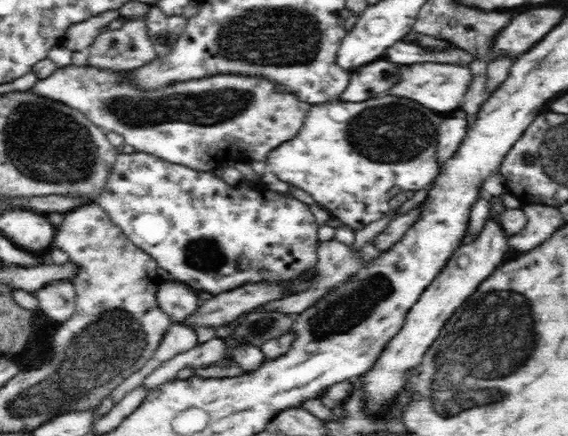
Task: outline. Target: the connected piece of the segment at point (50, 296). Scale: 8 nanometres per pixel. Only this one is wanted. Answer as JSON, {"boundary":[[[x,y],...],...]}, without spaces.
{"boundary":[[[59,281],[34,296],[38,299],[39,311],[59,324],[75,313],[77,292],[71,283]]]}

